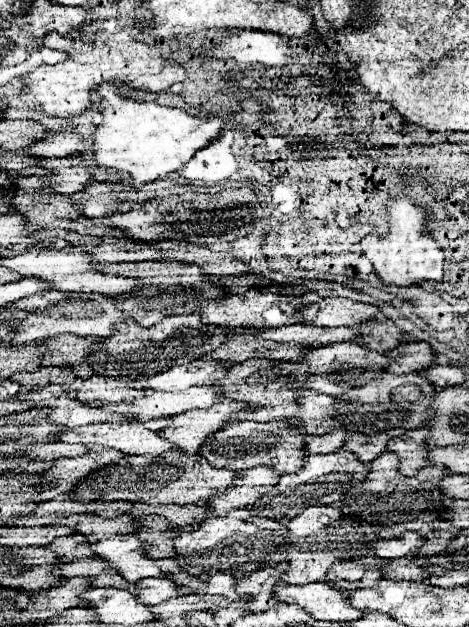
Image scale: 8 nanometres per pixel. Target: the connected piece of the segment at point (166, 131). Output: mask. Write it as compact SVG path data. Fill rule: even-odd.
M103 84L95 92L95 104L89 108L97 112L97 124L89 138L89 152L93 164L99 168L115 168L123 174L123 180L129 184L147 184L151 178L167 176L173 170L179 170L193 158L193 154L205 148L213 138L219 136L221 120L201 120L193 118L179 108L167 108L157 104L133 102L129 98L117 96L115 84ZM129 174L131 178L125 178Z

